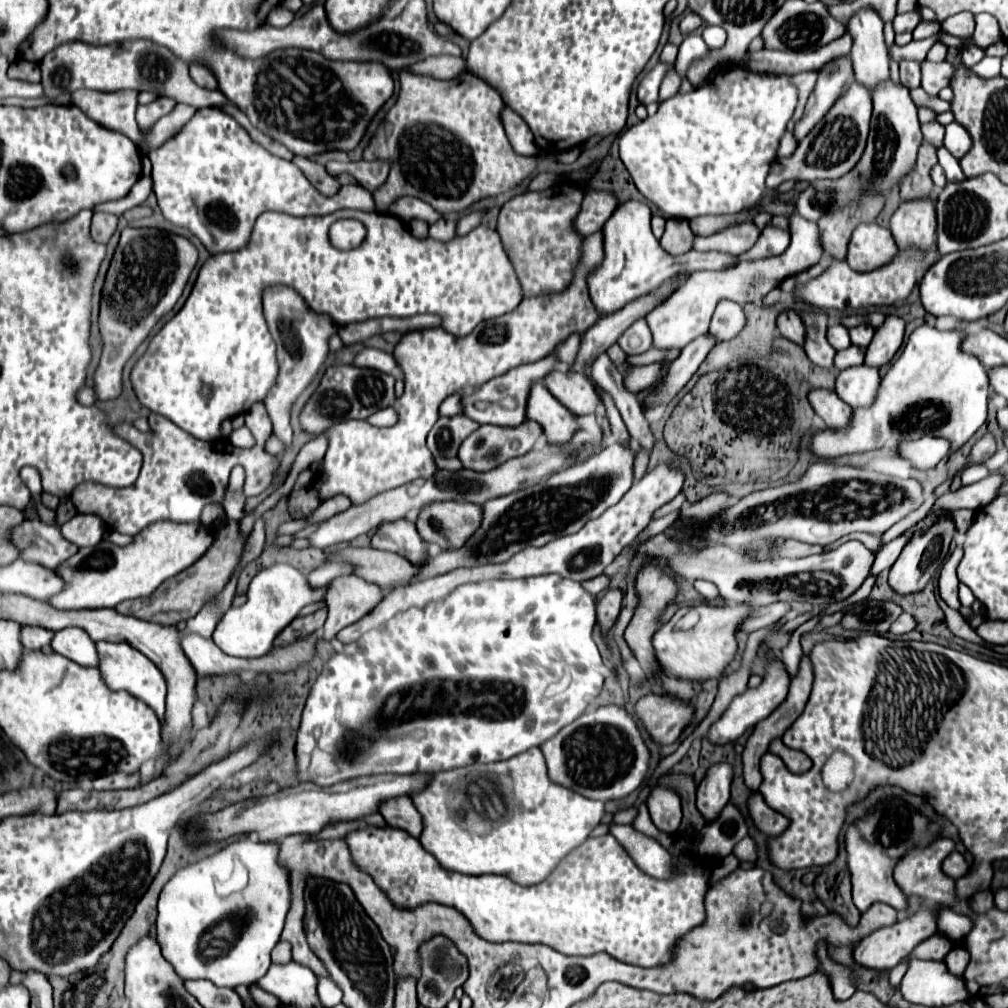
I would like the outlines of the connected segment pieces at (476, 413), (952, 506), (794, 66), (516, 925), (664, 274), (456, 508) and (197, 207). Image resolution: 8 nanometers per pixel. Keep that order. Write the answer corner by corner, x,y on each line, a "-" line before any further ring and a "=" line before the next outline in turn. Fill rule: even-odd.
553,352
539,362
517,366
517,370
511,370
501,378
493,378
493,382
487,382
485,386
481,386
481,390
463,394
465,416
473,418
479,424
495,424
495,426
507,426
507,428
521,426
527,420
525,414
527,414
527,400
529,400
531,386
535,382
541,382
547,374
551,374
557,364
559,364
559,358
557,358
557,352
=
987,476
975,484
969,486
961,486
955,492
947,492
941,498
937,498
935,506
931,508
931,512
935,510
957,510
957,508
971,508
971,510
979,510
985,504
993,502
997,488
1003,484
1001,476
=
843,34
841,38
813,52
779,52
779,50
765,48
747,54
743,66
749,66
751,70
757,72
769,72
769,74
797,74
805,70
819,70
823,62
833,60
833,56
849,54
849,50
851,50
851,38
849,34
=
365,828
347,834
349,850
353,850
353,858
361,870
373,876
377,886
395,902
399,908
415,908
425,902
437,902
445,906
453,906
463,912
477,934
485,936
491,942
525,942
525,944
547,944
553,950
567,956
591,956
595,952
607,952
613,958
635,964
635,966
665,966
673,960
675,948
679,940
691,932
693,928
705,924
707,910
703,904
707,884
713,874
711,864
703,864
703,858
695,858
691,854
691,836
675,836
669,854
671,866
675,874
671,878
653,878
639,870
639,866
631,860
625,848
615,840
615,836
605,834
599,838
587,838
557,870
541,884
521,886
505,876
467,876
459,872
445,870
439,866
433,854
425,852
421,842
411,834
399,828
=
629,200
613,212
609,222
603,226
605,236
605,260
601,266
589,276
589,294
595,302
599,316
613,314
627,306
629,302
655,292
663,282
681,272
695,270
721,270
725,264
733,262
731,254
721,252
697,252
689,250
681,256
673,256
665,252
659,240
651,232
651,210
643,202
=
433,502
417,518
417,530
425,542
441,550
463,548
483,520
483,506
469,502
=
219,108
197,110
195,116
183,126
181,134
173,136
169,142
165,142
165,146
157,148
151,154
151,164
153,192
157,194
157,202
165,220
193,232
211,254
243,248
251,236
257,216
265,210
285,212
289,216
319,216
331,214
341,208
375,210
373,194
369,194
369,190
357,184
341,186
335,196
323,196
321,192
317,192
317,188
311,186
303,172
297,166
293,166
293,162
267,152
247,134
247,130
233,116

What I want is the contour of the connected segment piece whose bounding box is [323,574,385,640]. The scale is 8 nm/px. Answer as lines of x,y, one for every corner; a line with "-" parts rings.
343,576
335,578
329,584
329,594
325,594
329,616
325,622
325,638
333,640
339,630
361,620
373,606
385,598
383,590
377,584
365,582
363,578

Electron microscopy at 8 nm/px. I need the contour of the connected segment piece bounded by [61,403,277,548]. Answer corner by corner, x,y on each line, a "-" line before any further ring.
259,403
253,406
253,410
244,414
245,425
255,438
255,446
251,448
235,448
229,444
229,440
223,440
223,442
197,440
185,430
177,428
165,416
157,416
157,414
149,416
151,432
147,434
139,432
131,424
125,424
125,422
117,424
115,432
127,442
131,442
133,446
137,446
143,454
143,468
141,468
139,480
127,488
109,488
109,486
91,484
91,482
83,482
81,486
77,486
71,498
77,510
83,514
73,516
69,522
61,526
63,536
75,546
83,548
83,546
99,544
103,540
105,524
111,526
111,530
135,536
143,528
159,520
173,520
181,524
201,522
201,512
205,506
209,504
223,506
223,500
229,488
227,482
235,466
245,468
243,494
246,497
258,496
265,492
265,488
271,484
277,472
275,458
265,450
267,438
273,433
272,422
265,411
264,403

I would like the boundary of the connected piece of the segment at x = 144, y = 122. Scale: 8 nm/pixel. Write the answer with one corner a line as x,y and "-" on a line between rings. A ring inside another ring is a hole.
159,96
155,102
145,104
145,106
137,106
137,122
139,126
145,130
149,126
153,126
153,122
157,122
161,116
169,114
173,110
173,106
163,106
163,102
176,102
174,99

